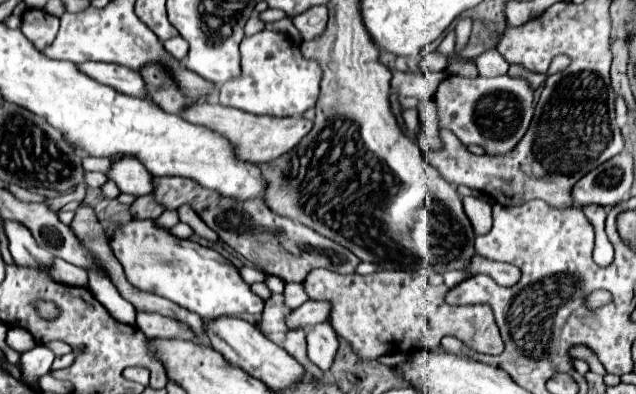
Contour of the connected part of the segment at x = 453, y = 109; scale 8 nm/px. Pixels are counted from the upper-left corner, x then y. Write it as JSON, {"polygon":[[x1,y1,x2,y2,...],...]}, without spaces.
{"polygon":[[450,75,440,83,432,101,438,111,438,129,452,131,462,145,480,145,488,155,504,155,516,147,516,143,526,133,534,105,532,105,532,89,524,79,512,79,508,75,502,77,460,77]]}

